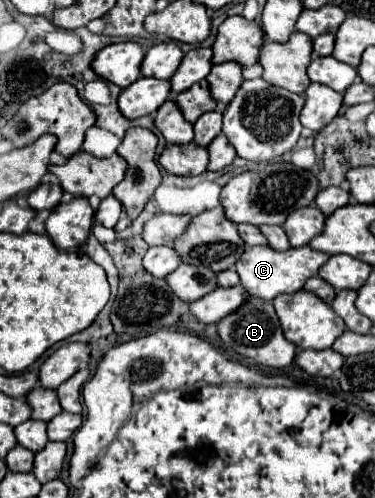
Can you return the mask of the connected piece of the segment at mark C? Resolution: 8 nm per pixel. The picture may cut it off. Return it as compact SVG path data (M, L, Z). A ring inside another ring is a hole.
M258 245L248 247L242 257L236 263L236 273L240 275L242 287L258 299L270 301L280 293L294 293L304 287L304 283L318 273L318 269L328 261L328 255L314 251L312 247L300 247L300 249L288 249L284 253L274 251L270 245Z

